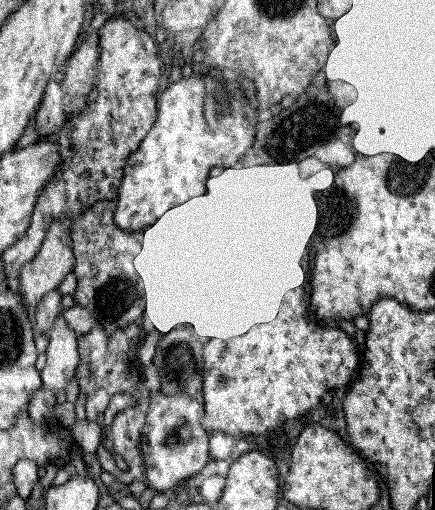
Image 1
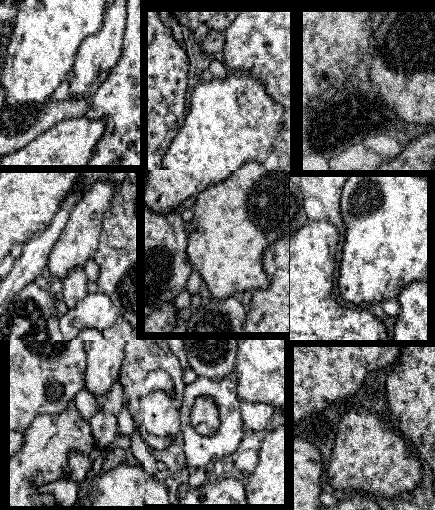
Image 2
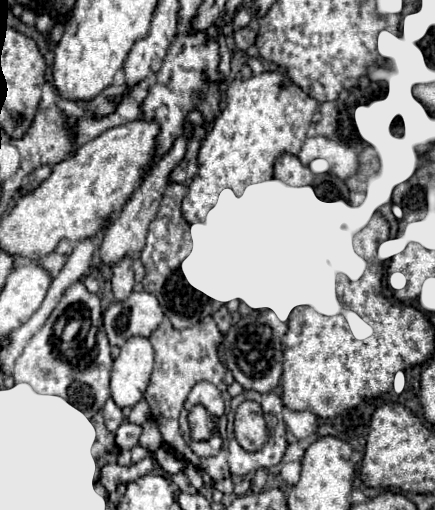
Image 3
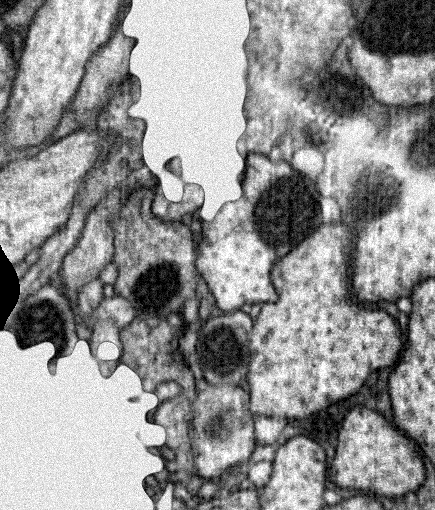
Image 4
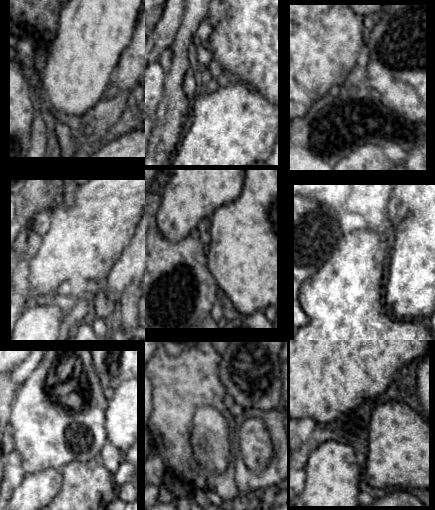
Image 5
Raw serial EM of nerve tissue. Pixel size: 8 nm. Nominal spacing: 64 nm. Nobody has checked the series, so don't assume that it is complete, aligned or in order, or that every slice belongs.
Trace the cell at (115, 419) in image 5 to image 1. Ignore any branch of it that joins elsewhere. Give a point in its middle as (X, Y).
(63, 353)

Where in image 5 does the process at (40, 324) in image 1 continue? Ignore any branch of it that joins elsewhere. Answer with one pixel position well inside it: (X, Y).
(132, 295)

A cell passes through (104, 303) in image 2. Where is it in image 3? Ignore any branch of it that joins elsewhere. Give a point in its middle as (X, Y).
(138, 318)

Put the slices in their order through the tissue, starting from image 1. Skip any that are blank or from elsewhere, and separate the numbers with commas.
1, 4, 2, 3, 5

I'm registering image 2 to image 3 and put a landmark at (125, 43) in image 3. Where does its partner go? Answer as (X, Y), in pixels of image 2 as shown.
(78, 37)

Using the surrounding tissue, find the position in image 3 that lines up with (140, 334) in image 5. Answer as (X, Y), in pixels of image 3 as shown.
(132, 298)

